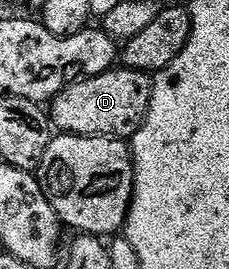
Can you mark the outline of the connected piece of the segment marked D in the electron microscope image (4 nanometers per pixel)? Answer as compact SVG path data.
M111 69L83 77L77 83L64 88L49 104L48 114L53 126L67 135L108 137L133 140L148 117L148 105L152 105L153 78L145 71Z

